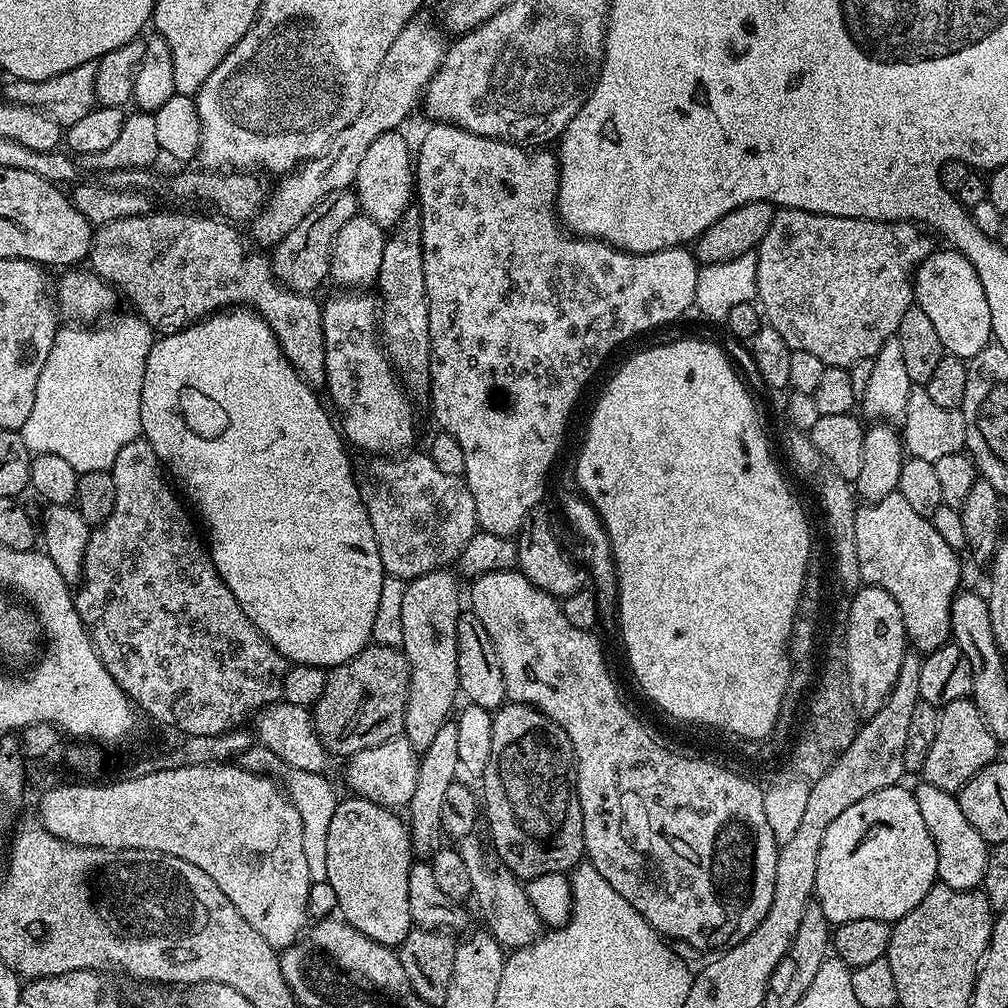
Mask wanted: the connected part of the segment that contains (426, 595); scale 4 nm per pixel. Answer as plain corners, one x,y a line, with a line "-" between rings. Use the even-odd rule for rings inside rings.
441,570
407,581
402,596
400,648
406,654
410,666
410,690
406,698
402,734
421,754
438,735
438,730
449,723
457,707
456,696
458,700
461,695
458,682
458,618
462,614
462,607
460,588
456,585
457,577
452,577
450,573

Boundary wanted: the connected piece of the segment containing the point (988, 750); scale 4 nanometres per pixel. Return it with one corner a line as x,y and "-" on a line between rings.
971,698
945,704
939,709
939,714
938,734
934,734
930,754
926,754
922,780
930,786
938,786
938,790
956,794
963,784
978,774
978,770
997,759
998,741
994,734
990,734
978,706

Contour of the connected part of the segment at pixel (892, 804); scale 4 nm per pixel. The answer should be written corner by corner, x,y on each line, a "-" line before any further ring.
897,786
878,790
862,798
862,802
854,802
854,806
842,810
842,814
830,822
826,838
822,838
822,850
818,850
814,896
832,926
858,918
895,922
910,914
937,880
936,847
930,838
930,830
926,830
926,822
922,822
922,814
918,814
916,797
904,786

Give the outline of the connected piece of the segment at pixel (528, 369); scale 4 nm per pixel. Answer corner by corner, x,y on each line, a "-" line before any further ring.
436,122
431,125
433,128
420,140
420,149
417,147
414,152
414,192
418,197
418,207
420,210
420,224
422,226
422,274
426,274
426,298
430,302
430,342
432,343
432,367
430,369
430,397
432,396
432,416
440,423
439,427
448,432
454,438
458,438
458,443
462,445
462,450
466,454
466,470
464,479
468,482
470,494
474,494
474,510
476,511
476,523
479,531
498,534
499,536
515,537
519,533
520,527
524,525
525,518
530,514
530,510
541,507
544,496
544,487
548,484
548,471
552,468
552,463
556,460
556,455
560,452
560,447
564,444
564,431
568,428
568,419
572,416
572,411
576,408
576,399
580,396
580,391
588,384
588,379
596,372
596,367
615,350
619,344
627,342
631,336
636,336
639,332
648,332
651,328
656,328
659,324
668,324
671,320
676,320
687,308
691,309
696,302
696,287
698,286
698,274
700,268
698,261
687,247
667,248
658,250
650,254
638,254
637,252
624,252
616,248
613,244
608,244
605,240
593,240
587,236
577,236
564,227
564,222
560,218
558,211
558,197
560,194
560,162
557,153
552,150
529,150
520,147
518,144
508,144
504,140
491,140
485,136
479,136
473,132
468,132
465,128
459,128
456,124
445,124

